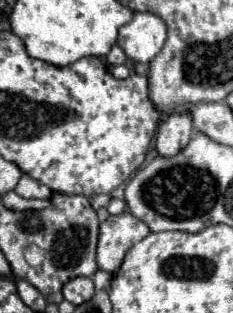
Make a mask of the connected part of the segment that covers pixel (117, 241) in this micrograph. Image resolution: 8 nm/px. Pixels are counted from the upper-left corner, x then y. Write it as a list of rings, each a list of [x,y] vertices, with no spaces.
[[[130,213],[110,215],[104,223],[100,223],[96,253],[98,267],[102,271],[114,273],[122,265],[126,251],[138,241],[142,241],[148,233],[150,229]]]

